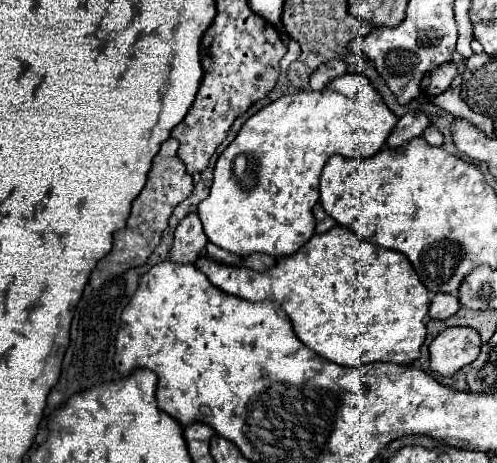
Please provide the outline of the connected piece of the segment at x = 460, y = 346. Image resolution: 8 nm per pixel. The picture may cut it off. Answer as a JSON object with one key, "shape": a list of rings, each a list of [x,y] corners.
{"shape":[[[447,327],[431,341],[429,353],[433,371],[449,377],[479,357],[481,337],[463,337],[463,335],[479,335],[479,333],[471,327]]]}

